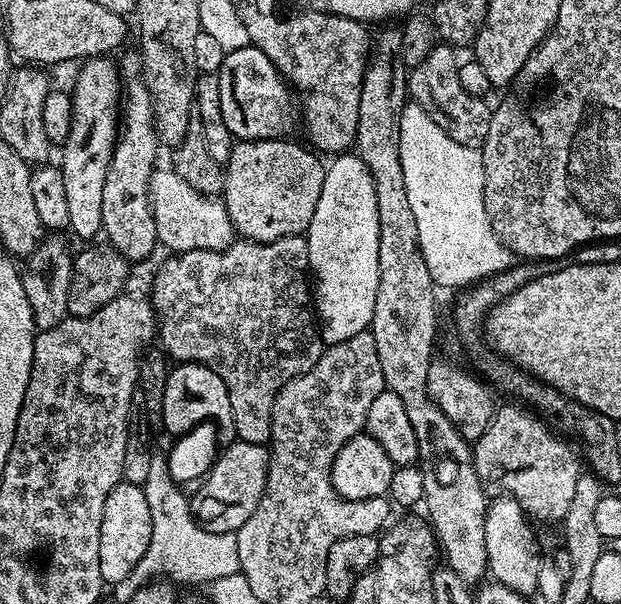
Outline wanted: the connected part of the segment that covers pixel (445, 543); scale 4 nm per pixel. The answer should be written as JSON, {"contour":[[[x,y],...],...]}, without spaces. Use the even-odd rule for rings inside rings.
{"contour":[[[388,25],[383,28],[384,32],[380,36],[375,36],[374,50],[371,52],[368,60],[368,66],[364,68],[364,80],[360,83],[360,100],[358,101],[358,125],[356,126],[356,142],[354,144],[355,154],[360,156],[360,160],[366,165],[366,169],[370,169],[370,177],[374,177],[374,193],[378,197],[378,219],[380,221],[380,233],[378,241],[378,297],[374,297],[374,317],[372,318],[371,333],[374,337],[374,349],[378,349],[378,361],[382,364],[382,377],[384,378],[384,386],[387,390],[394,393],[394,397],[398,397],[398,401],[402,401],[403,407],[406,409],[406,418],[410,420],[410,426],[414,428],[414,437],[418,437],[418,453],[420,458],[418,466],[420,472],[424,474],[424,501],[423,506],[428,507],[427,522],[430,524],[438,542],[439,550],[442,552],[443,562],[454,573],[458,573],[458,577],[462,577],[462,581],[469,585],[476,585],[481,582],[489,574],[488,557],[486,551],[486,517],[489,507],[489,496],[484,496],[486,484],[480,480],[476,472],[476,466],[472,460],[472,447],[469,440],[462,437],[462,433],[450,421],[450,417],[446,417],[446,413],[442,413],[442,409],[438,409],[438,405],[434,405],[434,401],[430,397],[430,393],[426,389],[426,377],[430,373],[430,365],[434,362],[432,355],[432,346],[436,343],[436,294],[438,288],[430,277],[430,269],[426,269],[426,257],[420,248],[418,241],[418,224],[414,221],[414,212],[410,209],[410,200],[406,197],[406,177],[402,177],[402,157],[400,156],[400,126],[402,125],[402,113],[410,102],[408,94],[408,73],[409,68],[404,63],[402,57],[402,37],[403,30],[399,26]]]}

